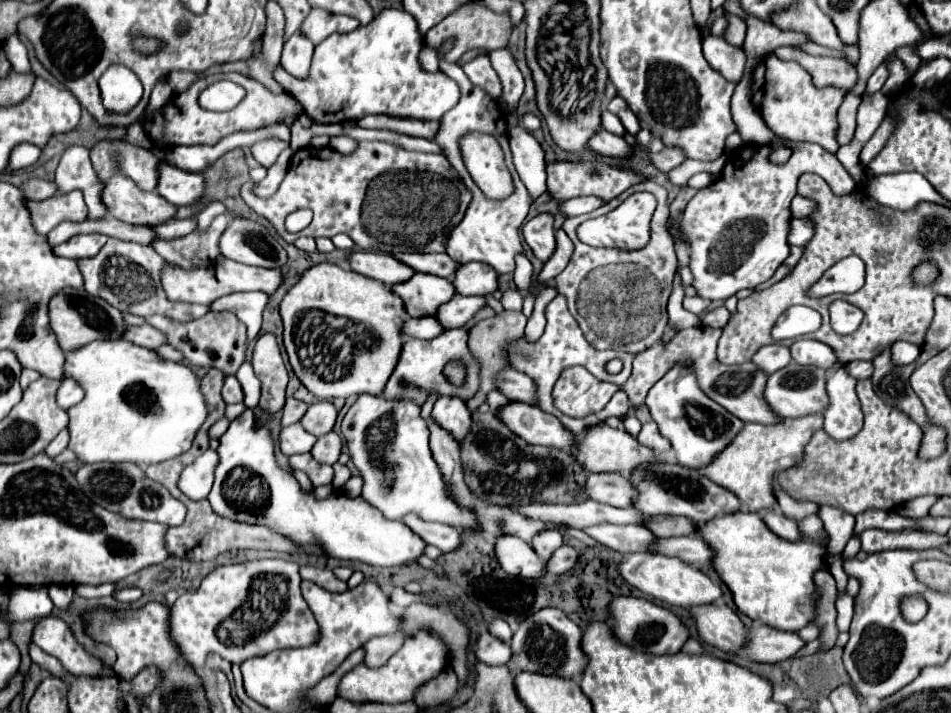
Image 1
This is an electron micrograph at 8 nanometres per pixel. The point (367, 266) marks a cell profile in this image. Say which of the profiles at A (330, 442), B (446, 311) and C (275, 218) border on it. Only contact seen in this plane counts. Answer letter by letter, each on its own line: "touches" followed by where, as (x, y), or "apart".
A: apart
B: apart
C: touches (372, 250)

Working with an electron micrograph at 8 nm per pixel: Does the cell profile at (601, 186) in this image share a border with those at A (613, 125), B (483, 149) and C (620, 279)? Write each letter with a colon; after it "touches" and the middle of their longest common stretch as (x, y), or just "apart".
A: apart
B: apart
C: touches (624, 190)

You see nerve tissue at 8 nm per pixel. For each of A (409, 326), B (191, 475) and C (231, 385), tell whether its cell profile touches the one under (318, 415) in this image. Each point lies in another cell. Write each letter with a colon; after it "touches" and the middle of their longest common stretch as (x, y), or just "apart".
A: apart
B: apart
C: apart

